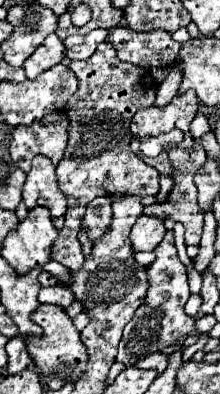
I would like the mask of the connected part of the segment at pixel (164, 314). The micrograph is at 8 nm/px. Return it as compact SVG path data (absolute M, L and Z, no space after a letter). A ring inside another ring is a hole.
M167 231L161 245L157 245L157 249L155 249L155 255L157 255L155 261L147 267L147 277L149 277L147 297L139 305L133 319L125 325L123 339L121 339L119 353L117 353L117 361L125 363L127 367L133 367L135 361L139 361L155 351L163 351L171 345L177 345L177 341L183 341L187 335L195 333L195 317L189 317L183 311L191 291L187 285L187 269L177 257L173 231Z

